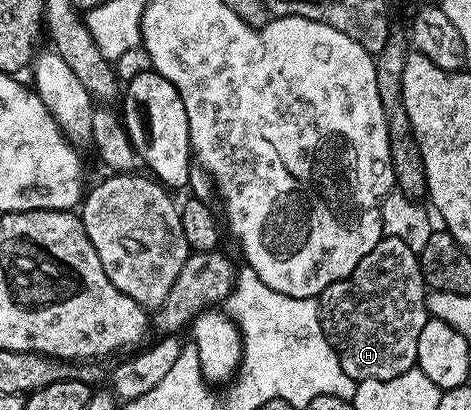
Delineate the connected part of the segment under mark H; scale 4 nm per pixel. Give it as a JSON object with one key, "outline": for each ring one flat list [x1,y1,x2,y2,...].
{"outline":[[391,236,381,238,347,278,335,281,322,291,317,299,322,330,350,379,356,383,369,379,387,381,416,367,417,343,429,317,426,295,427,285,418,253,411,250,407,242]]}

